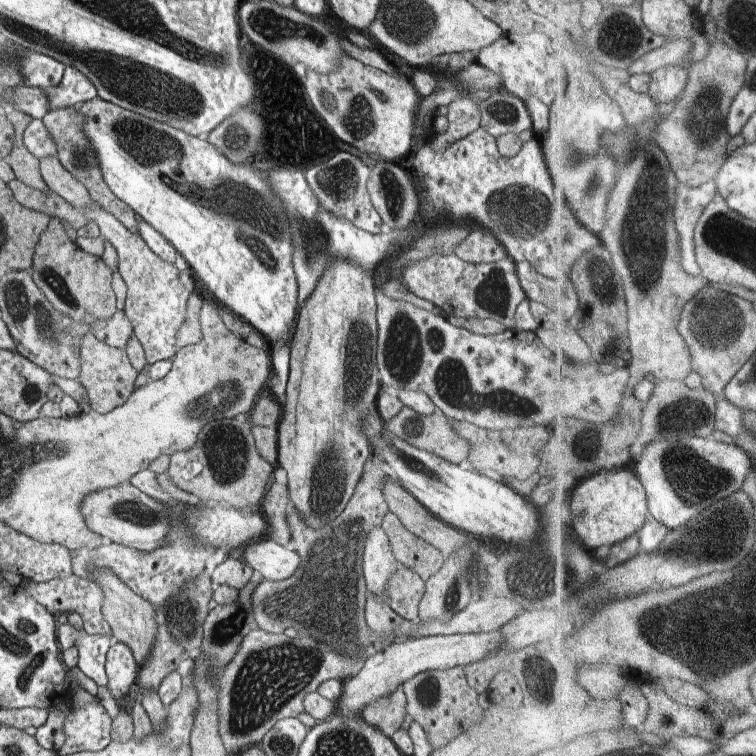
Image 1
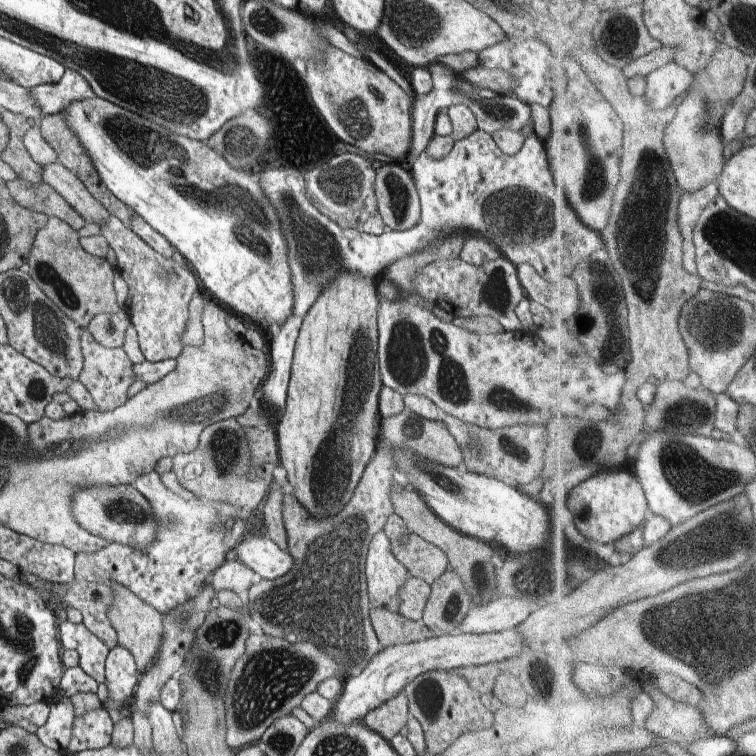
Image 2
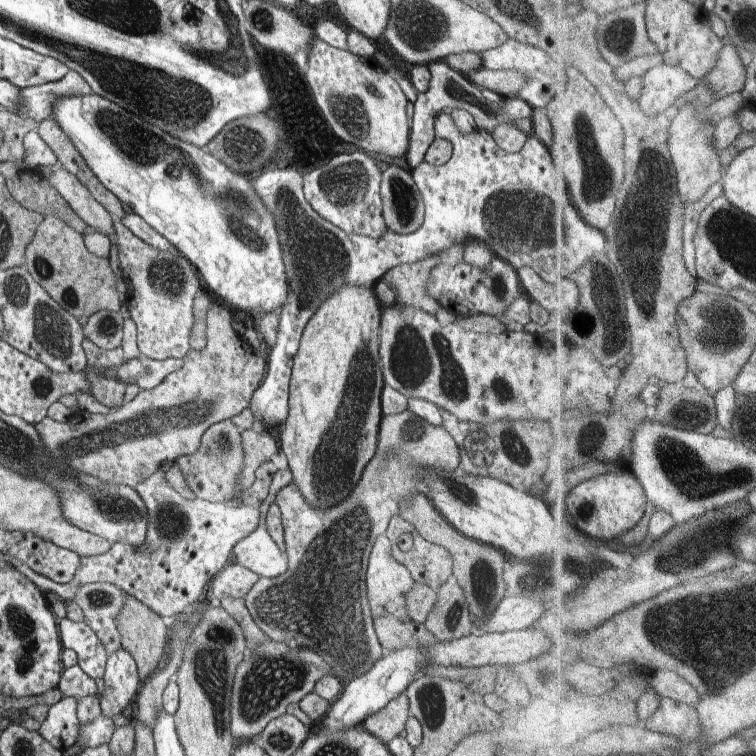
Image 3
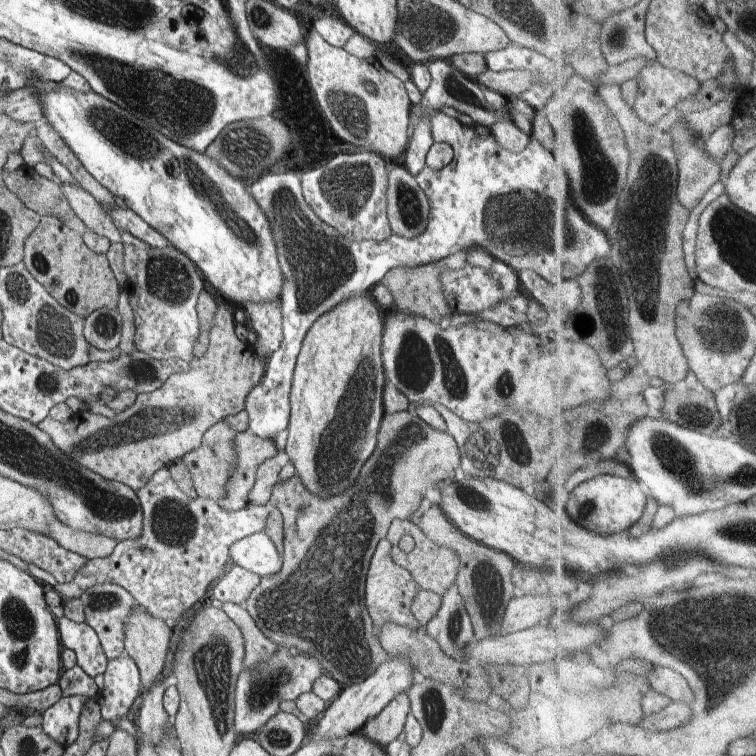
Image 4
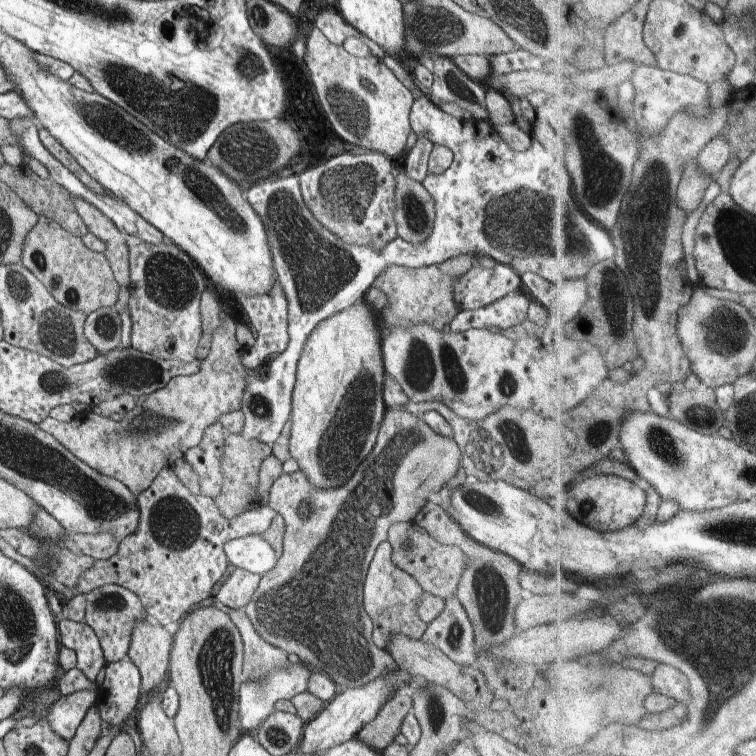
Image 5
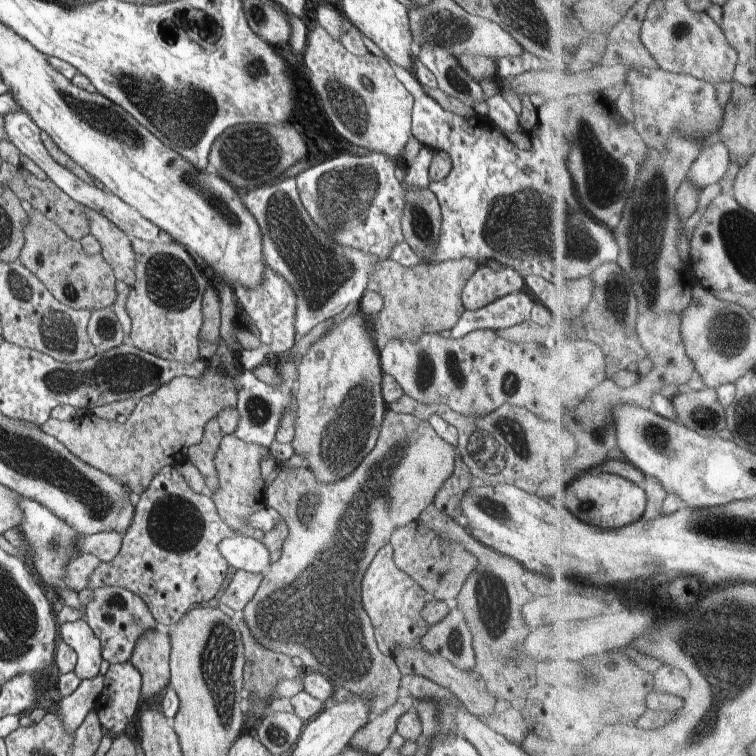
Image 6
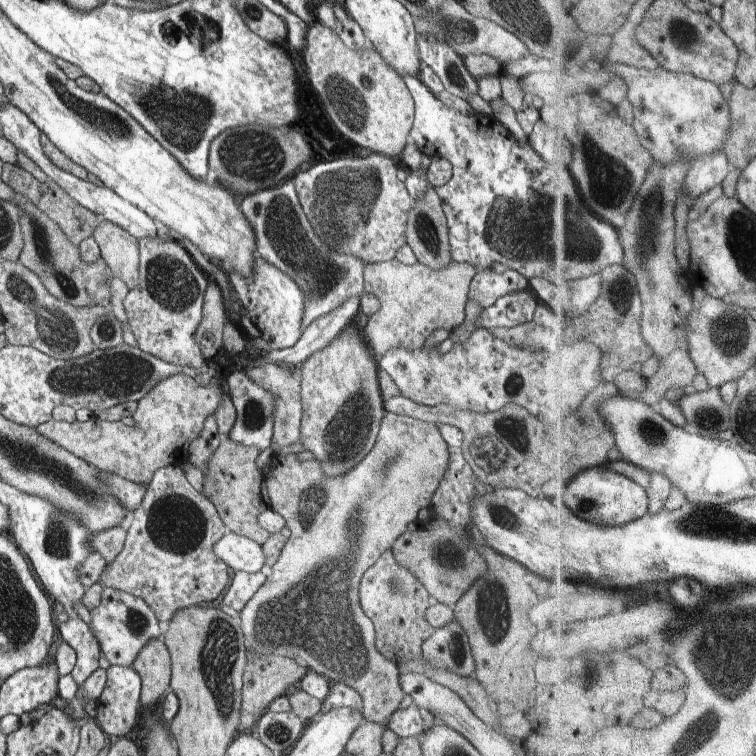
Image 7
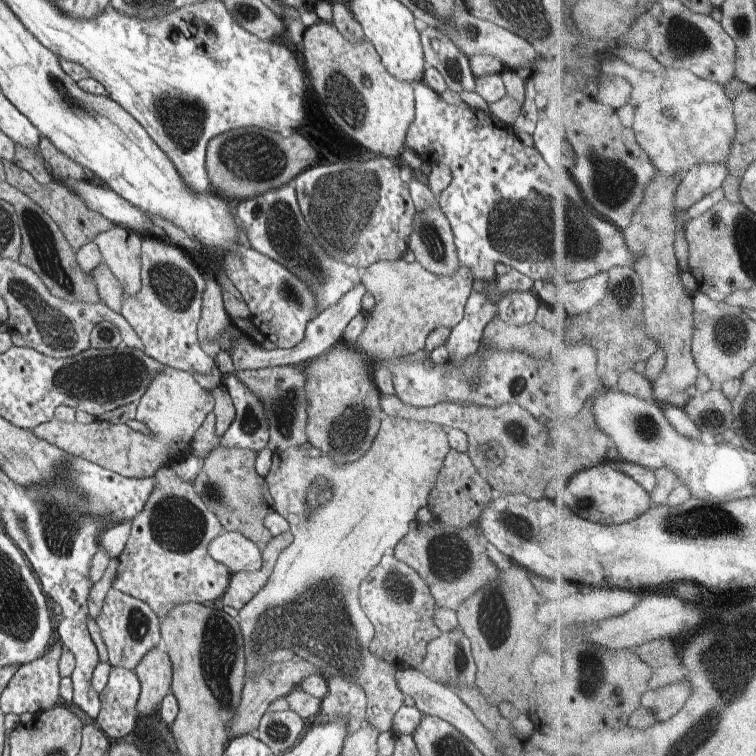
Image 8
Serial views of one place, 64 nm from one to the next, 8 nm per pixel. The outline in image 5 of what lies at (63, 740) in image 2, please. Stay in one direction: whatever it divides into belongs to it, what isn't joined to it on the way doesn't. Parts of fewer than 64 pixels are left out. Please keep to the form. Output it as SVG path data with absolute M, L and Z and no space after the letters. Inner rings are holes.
M95 682L94 686L95 688L90 688L90 690L80 690L74 694L62 695L49 710L45 711L44 715L48 718L48 722L56 734L60 734L68 741L71 740L78 726L84 720L88 709L95 706L101 685Z

